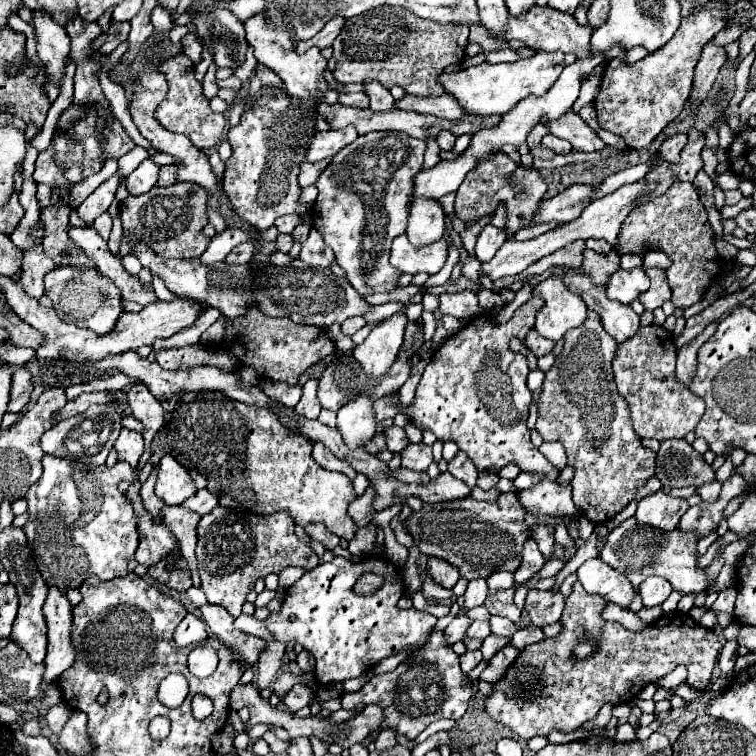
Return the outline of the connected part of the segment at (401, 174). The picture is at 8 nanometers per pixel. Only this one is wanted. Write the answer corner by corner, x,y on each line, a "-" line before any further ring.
374,131
360,135
354,143
344,147
338,155
334,155
332,163
318,177
318,199
312,205
312,221
320,231
322,239
332,247
336,255
336,263
346,271
348,281
360,295
368,293
388,293
396,289
398,277
402,275
396,267
390,265
390,245
392,239
406,231
406,219
410,211
412,185
416,173
422,171
424,165
426,141
414,139
400,131

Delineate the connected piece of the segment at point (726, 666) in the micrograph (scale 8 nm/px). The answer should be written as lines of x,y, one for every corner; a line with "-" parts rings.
726,641
722,651
720,651
720,659
718,659
718,665
720,665
722,673
726,673
726,675
732,673
736,655
738,655
738,643
736,641

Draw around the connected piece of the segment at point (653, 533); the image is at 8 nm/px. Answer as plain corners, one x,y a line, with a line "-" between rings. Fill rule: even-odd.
630,517
618,527
614,527
614,531
608,537
608,543
604,545
600,553
600,559
608,563
612,569
620,571
634,585
634,589
638,589
646,577
658,575
668,579
676,591
684,595
688,593
696,595
708,589
708,579
704,575
704,569
696,567
696,561
698,561
696,543
698,541
694,535
684,535
680,529
666,533
662,529
640,525
634,517

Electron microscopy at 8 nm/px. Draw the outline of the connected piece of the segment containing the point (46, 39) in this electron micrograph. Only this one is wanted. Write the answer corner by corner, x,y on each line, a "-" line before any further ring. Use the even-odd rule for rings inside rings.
32,11
32,27
36,35
38,57
46,65
50,81
60,83
64,73
64,59
70,53
68,33
46,11

